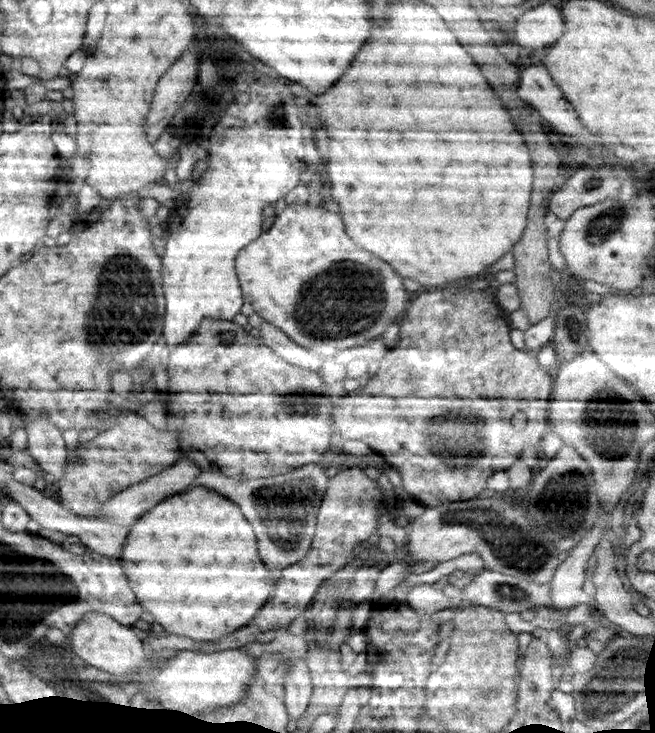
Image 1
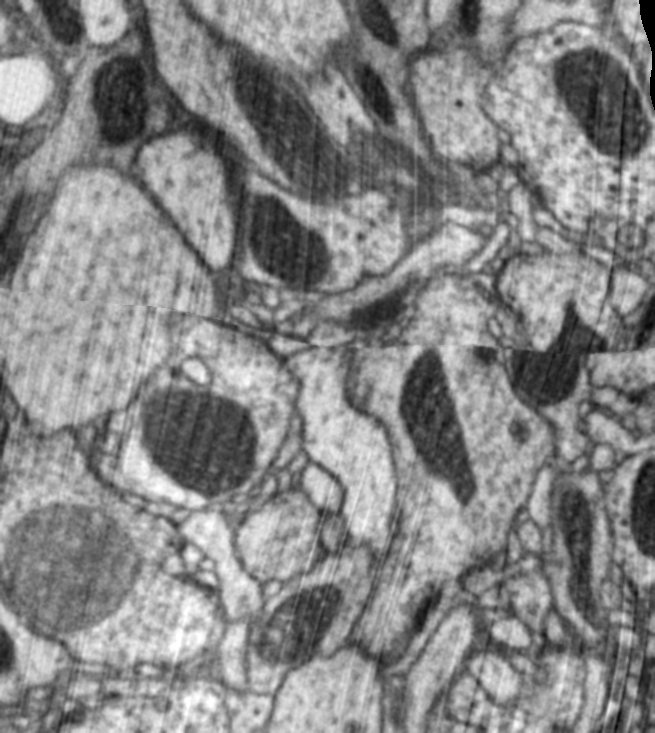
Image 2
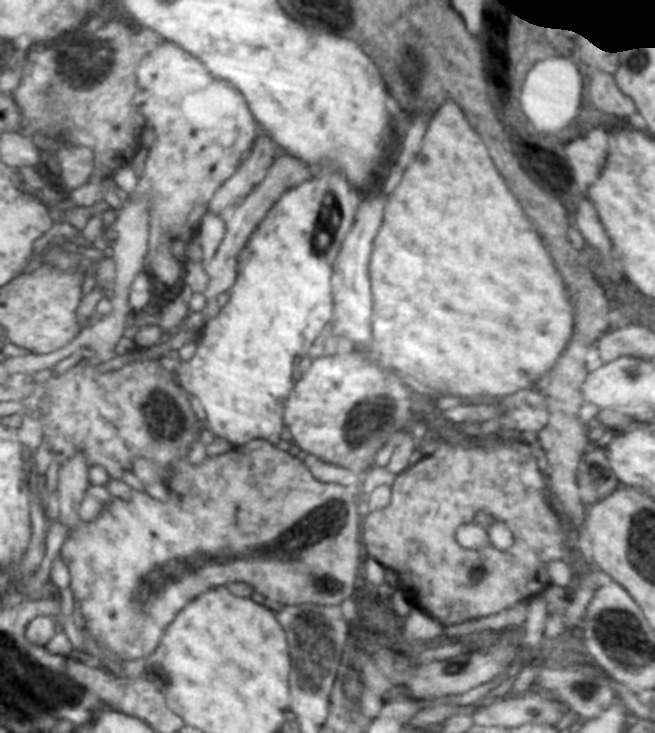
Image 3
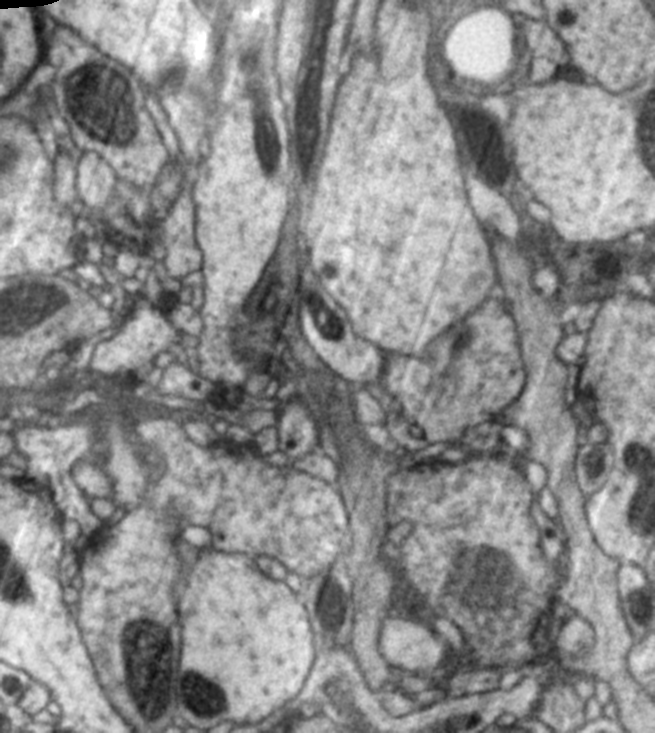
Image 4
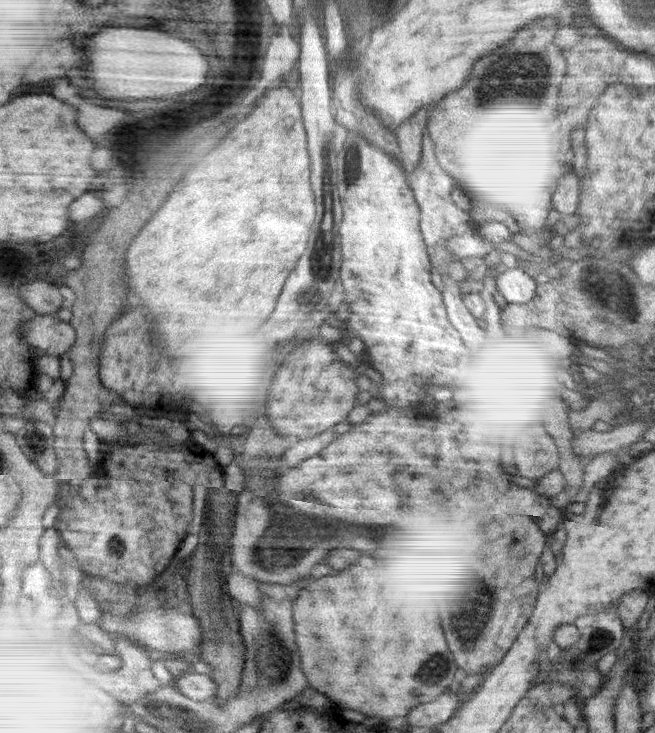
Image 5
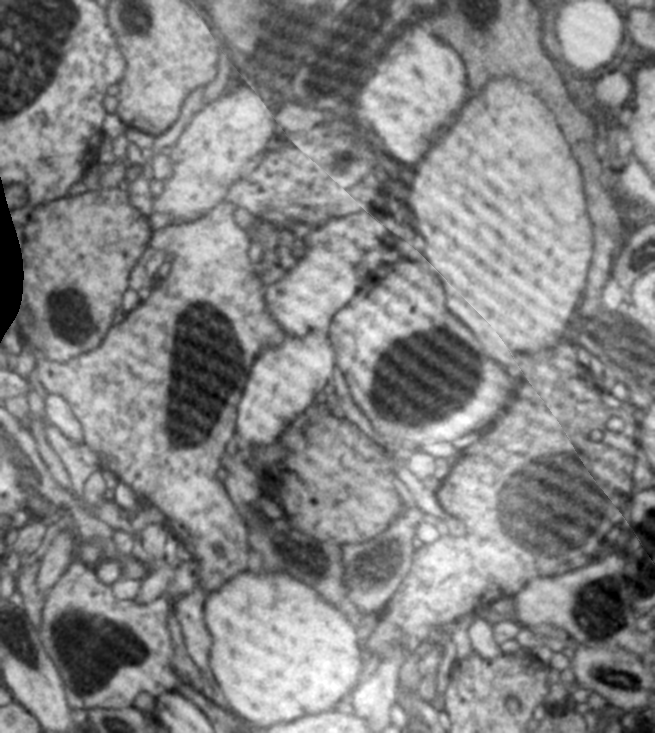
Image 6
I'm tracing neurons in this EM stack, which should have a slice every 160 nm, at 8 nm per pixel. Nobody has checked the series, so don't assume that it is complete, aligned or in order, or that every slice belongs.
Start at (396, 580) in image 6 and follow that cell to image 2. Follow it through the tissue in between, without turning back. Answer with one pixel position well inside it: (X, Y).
(208, 529)

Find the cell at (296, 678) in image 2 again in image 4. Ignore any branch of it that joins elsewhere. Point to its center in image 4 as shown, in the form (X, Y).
(249, 646)

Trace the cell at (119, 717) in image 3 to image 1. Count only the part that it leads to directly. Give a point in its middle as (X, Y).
(99, 640)

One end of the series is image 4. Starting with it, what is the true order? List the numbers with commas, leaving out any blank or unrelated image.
4, 5, 3, 1, 6, 2

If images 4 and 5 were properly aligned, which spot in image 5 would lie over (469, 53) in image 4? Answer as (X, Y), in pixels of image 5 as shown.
(178, 67)

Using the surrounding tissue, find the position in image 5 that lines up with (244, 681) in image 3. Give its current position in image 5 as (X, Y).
(348, 671)

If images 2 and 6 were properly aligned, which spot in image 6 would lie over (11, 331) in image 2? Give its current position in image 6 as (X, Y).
(570, 282)

